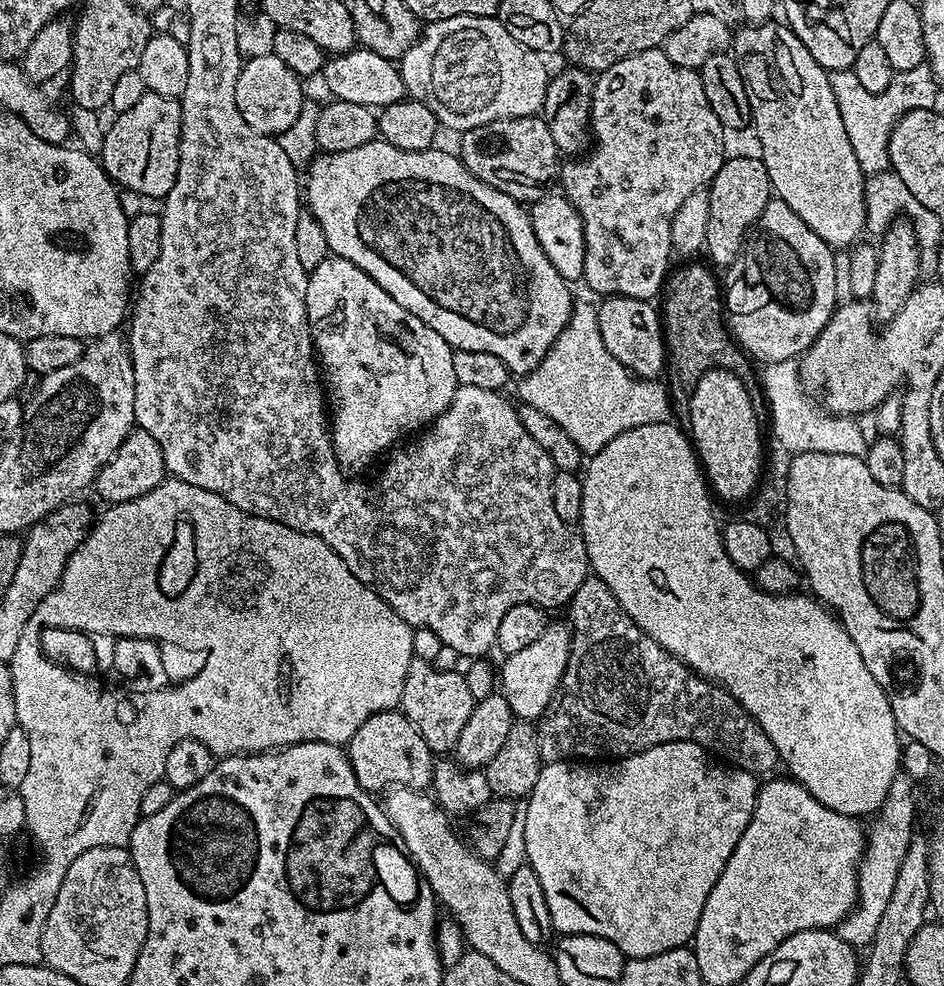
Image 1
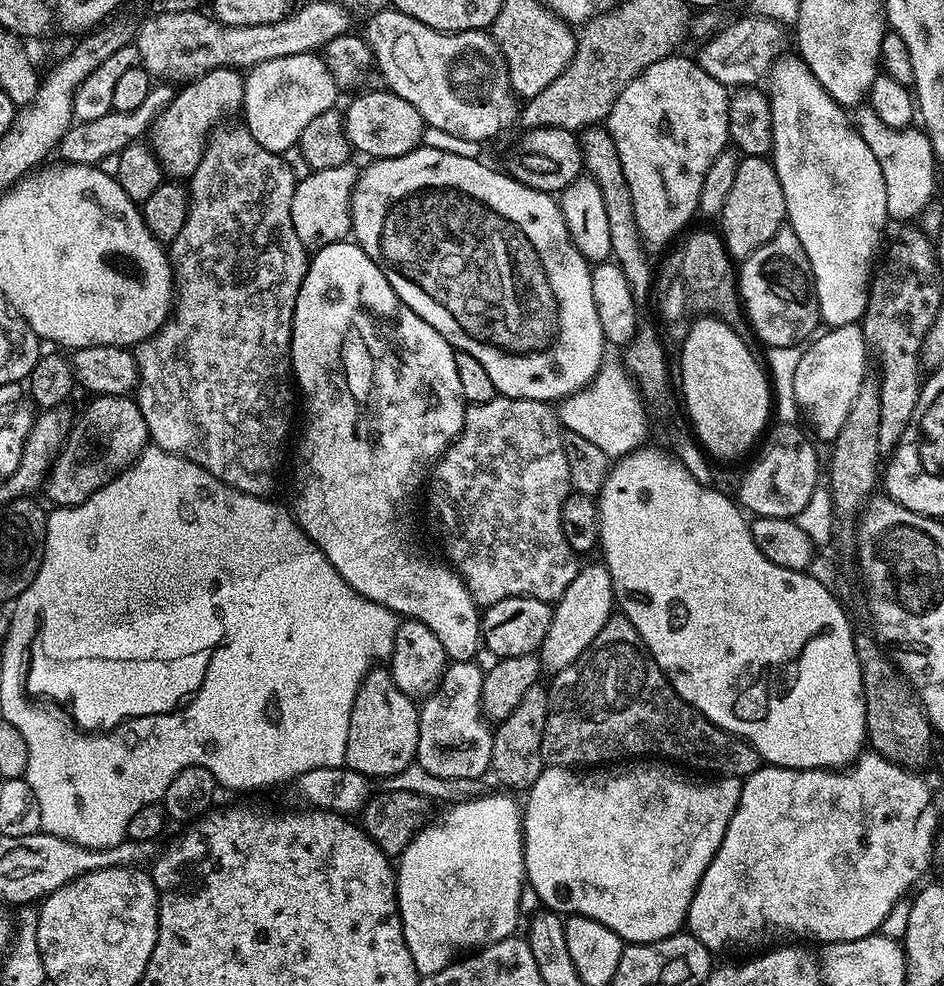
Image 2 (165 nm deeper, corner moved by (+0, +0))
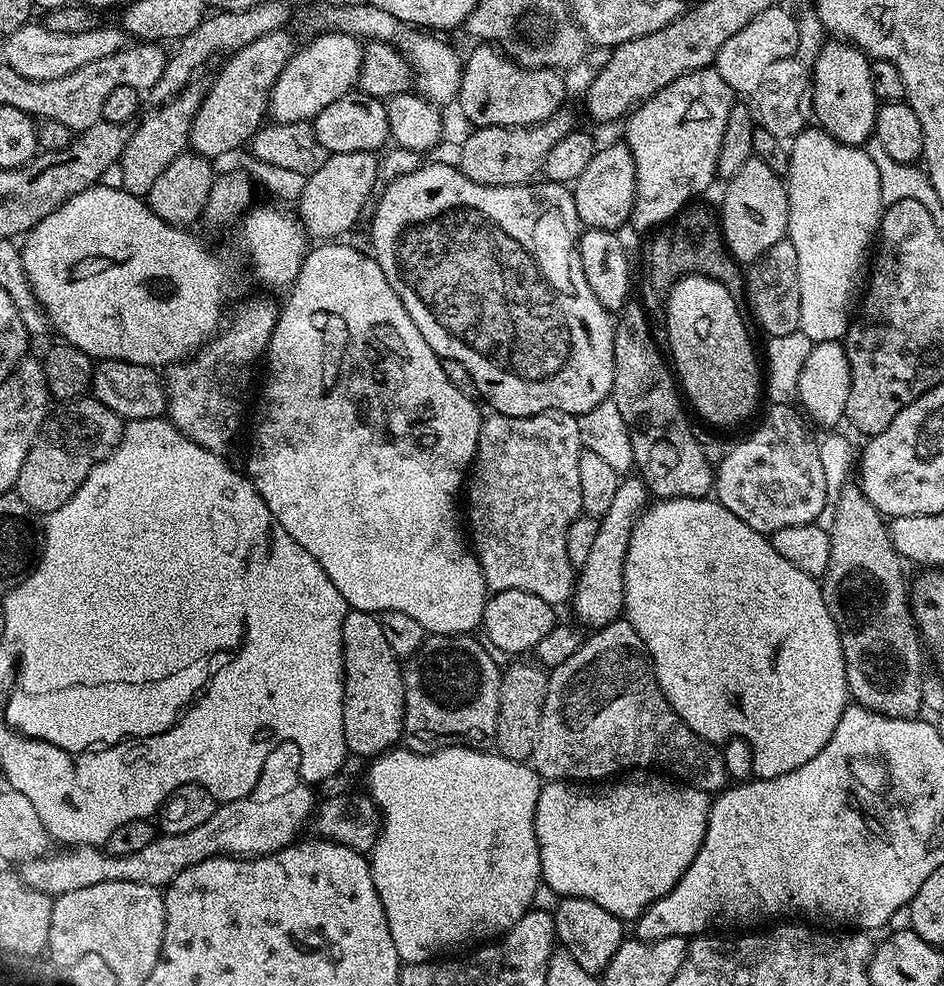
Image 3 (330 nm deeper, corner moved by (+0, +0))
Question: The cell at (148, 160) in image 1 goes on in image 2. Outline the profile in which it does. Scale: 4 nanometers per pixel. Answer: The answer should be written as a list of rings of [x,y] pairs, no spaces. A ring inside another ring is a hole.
[[[215,68],[204,76],[197,76],[183,85],[172,100],[157,116],[151,126],[150,149],[157,163],[169,177],[187,181],[198,168],[204,145],[210,133],[221,123],[227,112],[237,111],[244,103],[244,76],[235,68]]]

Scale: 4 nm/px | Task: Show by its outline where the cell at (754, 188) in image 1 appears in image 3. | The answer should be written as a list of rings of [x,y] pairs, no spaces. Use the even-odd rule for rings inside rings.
[[[753,159],[734,174],[724,185],[724,201],[720,204],[718,219],[724,245],[741,265],[751,265],[774,242],[788,235],[788,190],[777,169],[764,160]]]

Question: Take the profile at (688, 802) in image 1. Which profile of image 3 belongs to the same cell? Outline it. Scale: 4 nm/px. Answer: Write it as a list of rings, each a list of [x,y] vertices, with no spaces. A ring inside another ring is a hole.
[[[636,770],[623,778],[616,778],[611,782],[600,782],[595,786],[566,780],[553,780],[545,783],[538,794],[538,806],[536,807],[536,837],[540,851],[540,875],[543,883],[549,884],[557,892],[557,897],[586,898],[590,902],[598,902],[598,906],[602,906],[602,910],[610,910],[610,914],[614,914],[621,922],[635,921],[636,917],[641,916],[654,901],[665,896],[682,878],[682,874],[688,869],[690,862],[694,862],[694,858],[704,841],[712,802],[713,797],[702,791],[701,788],[681,787],[675,779],[656,770]]]

